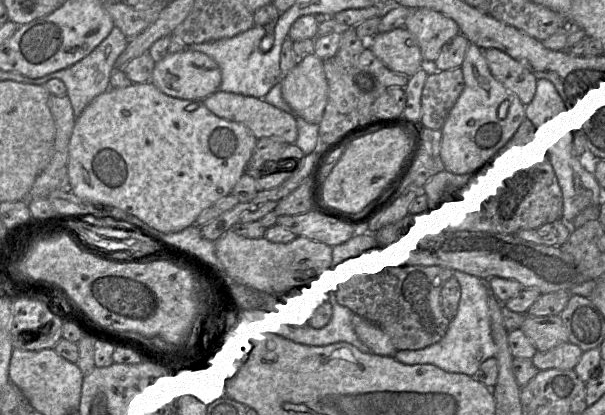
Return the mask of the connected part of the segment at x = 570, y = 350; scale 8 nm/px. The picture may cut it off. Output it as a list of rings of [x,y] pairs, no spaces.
[[[570,342],[562,343],[548,351],[537,351],[532,363],[538,370],[572,370],[578,364],[583,351]]]

